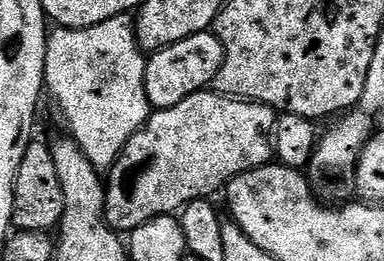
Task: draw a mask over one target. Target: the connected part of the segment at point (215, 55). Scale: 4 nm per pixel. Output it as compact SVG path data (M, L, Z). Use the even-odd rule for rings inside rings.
M211 31L198 32L151 53L145 64L145 96L153 109L171 109L192 93L207 89L223 64L223 47Z

